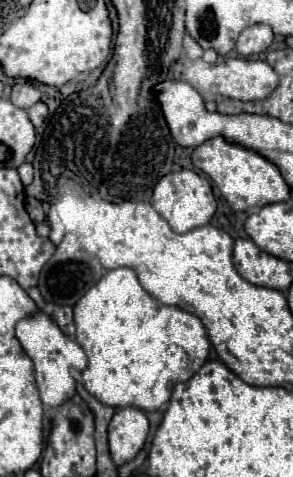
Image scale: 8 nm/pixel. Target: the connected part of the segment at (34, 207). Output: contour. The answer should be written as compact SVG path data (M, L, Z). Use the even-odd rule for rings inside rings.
M27 198L27 210L29 210L29 216L33 218L35 224L39 224L39 222L45 220L45 212L43 212L39 200L35 200L35 198Z

